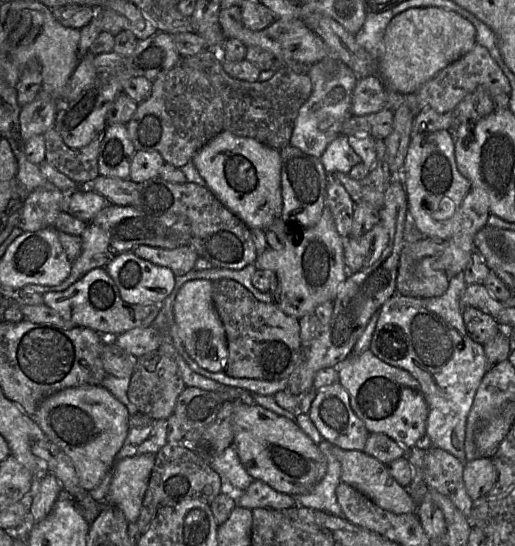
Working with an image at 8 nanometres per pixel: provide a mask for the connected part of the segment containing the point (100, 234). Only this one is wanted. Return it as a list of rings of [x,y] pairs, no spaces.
[[[109,204],[90,222],[82,238],[82,250],[77,259],[72,261],[71,272],[84,276],[94,268],[104,268],[117,255],[134,250],[139,245],[149,245],[165,249],[188,246],[191,238],[191,226],[184,216],[178,214],[148,215],[137,208]]]

